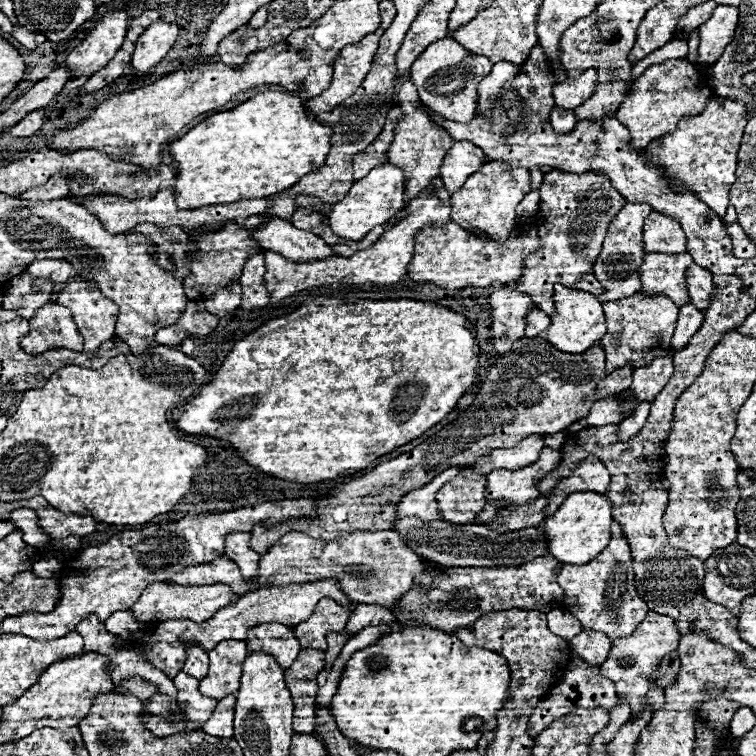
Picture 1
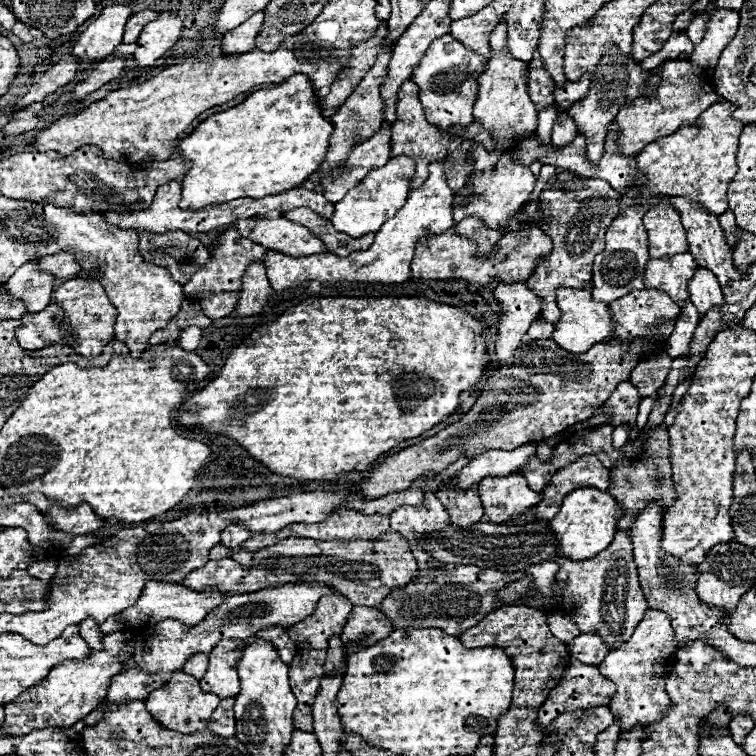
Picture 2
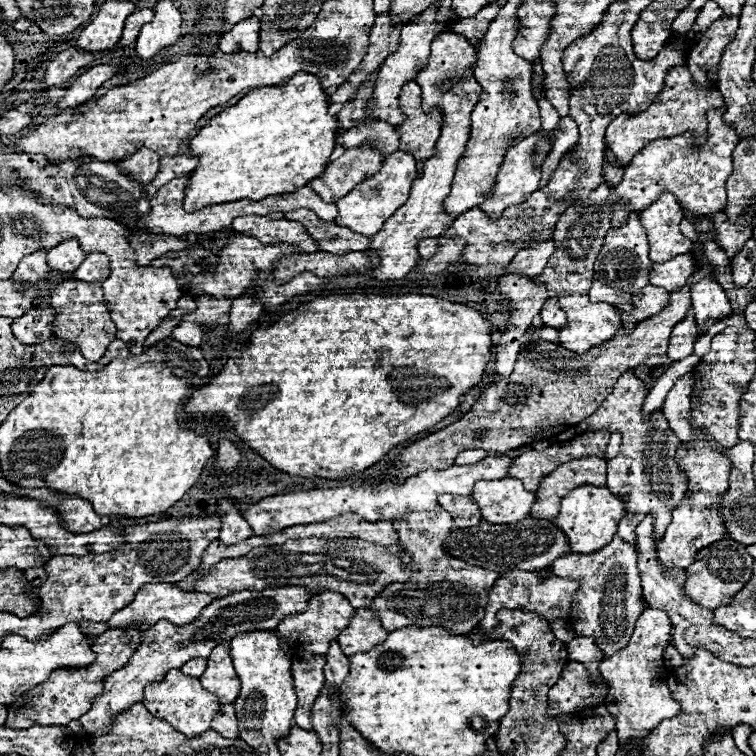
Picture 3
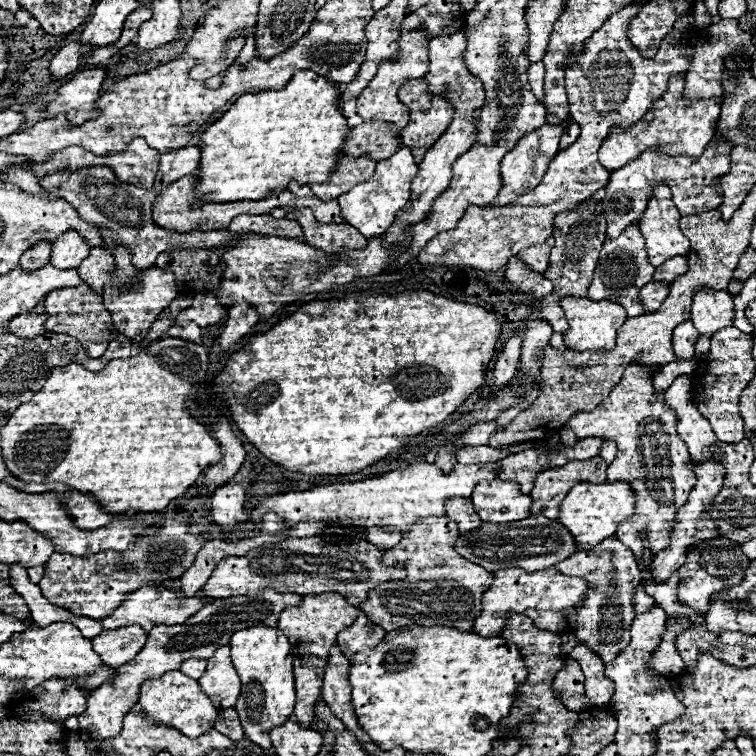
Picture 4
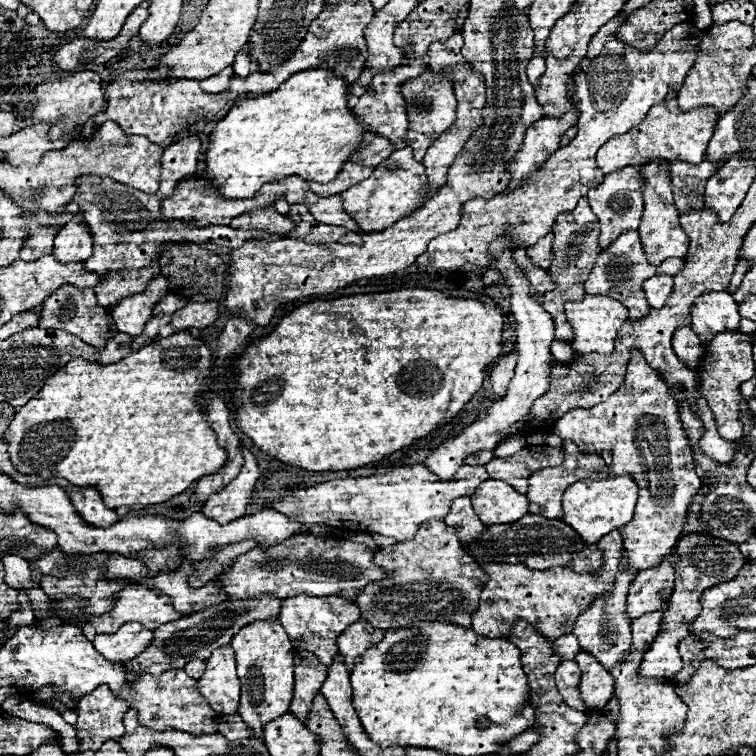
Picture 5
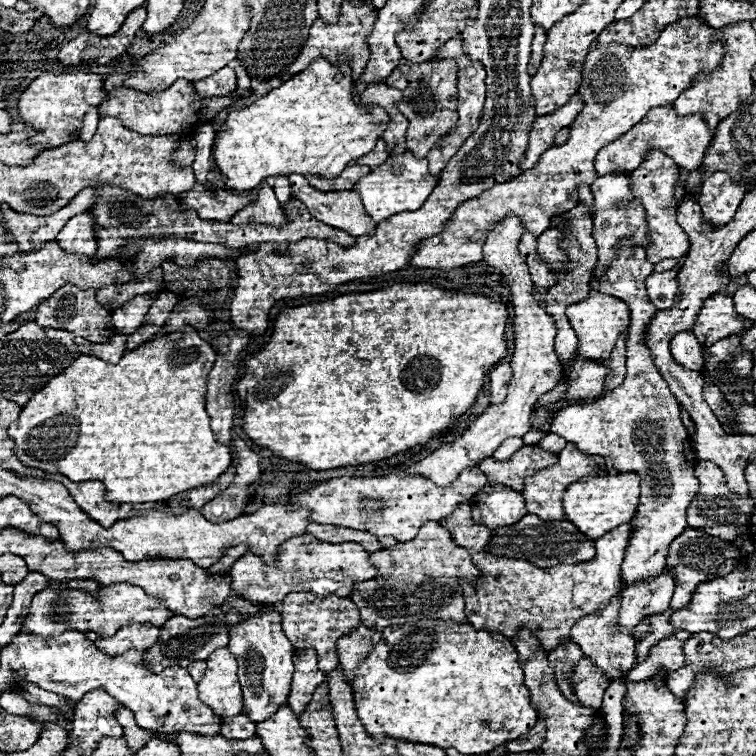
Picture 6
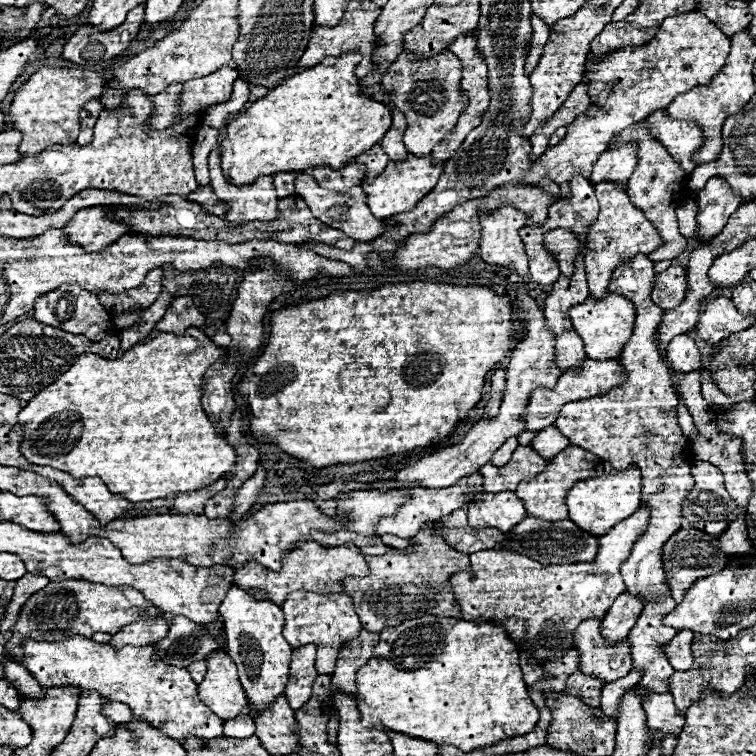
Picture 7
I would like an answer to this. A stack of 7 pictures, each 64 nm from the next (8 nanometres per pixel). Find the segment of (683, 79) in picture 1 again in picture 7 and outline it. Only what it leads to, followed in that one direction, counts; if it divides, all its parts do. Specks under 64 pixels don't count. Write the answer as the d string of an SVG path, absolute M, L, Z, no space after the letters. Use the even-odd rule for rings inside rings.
M666 108L654 110L646 122L650 124L652 138L656 138L672 154L672 158L682 164L684 172L696 168L696 162L692 162L692 150L698 150L702 142L696 122L676 122L674 118L668 118ZM620 146L620 148L610 148L600 158L596 160L592 168L592 184L598 184L602 180L612 180L626 188L630 174L636 168L636 146Z

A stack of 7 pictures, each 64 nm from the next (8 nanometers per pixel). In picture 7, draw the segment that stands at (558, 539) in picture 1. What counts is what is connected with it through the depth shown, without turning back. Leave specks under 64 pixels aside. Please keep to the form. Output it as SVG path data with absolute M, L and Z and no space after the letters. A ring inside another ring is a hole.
M630 466L624 472L580 480L568 490L566 506L568 518L576 526L588 530L590 534L604 536L610 528L620 524L624 518L632 516L640 508L640 470L636 466Z

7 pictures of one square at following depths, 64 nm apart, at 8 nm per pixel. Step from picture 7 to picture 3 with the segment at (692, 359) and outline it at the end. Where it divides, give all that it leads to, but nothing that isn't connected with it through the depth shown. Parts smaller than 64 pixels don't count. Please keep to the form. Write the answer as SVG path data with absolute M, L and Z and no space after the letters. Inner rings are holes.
M692 308L688 310L688 314L684 316L684 320L680 320L674 330L672 330L672 336L670 336L670 346L668 346L668 358L672 362L678 362L686 356L692 354L692 346L698 338L698 328L696 328L696 322L694 322L694 314L692 314Z

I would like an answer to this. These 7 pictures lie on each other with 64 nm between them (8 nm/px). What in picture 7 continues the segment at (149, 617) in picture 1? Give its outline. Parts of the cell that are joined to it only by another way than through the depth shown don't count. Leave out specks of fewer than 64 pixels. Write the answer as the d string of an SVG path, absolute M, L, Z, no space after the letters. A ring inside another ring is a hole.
M62 580L62 582L50 582L46 588L38 590L30 596L30 600L22 606L20 618L14 624L14 632L10 642L6 644L6 650L14 652L16 658L22 654L22 642L26 638L36 638L44 642L52 640L64 640L72 634L80 634L90 638L94 632L106 632L116 634L122 626L128 622L136 622L136 618L156 618L164 616L160 608L156 608L152 602L148 602L140 590L132 590L126 586L104 586L104 584L92 584L86 580Z

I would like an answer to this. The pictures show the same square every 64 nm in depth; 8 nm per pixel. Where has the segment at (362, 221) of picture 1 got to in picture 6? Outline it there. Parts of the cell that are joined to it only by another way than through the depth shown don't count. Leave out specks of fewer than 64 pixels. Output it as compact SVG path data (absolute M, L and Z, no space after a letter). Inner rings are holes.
M406 150L404 154L392 154L382 166L372 170L368 176L360 178L352 190L360 194L364 212L376 224L380 224L392 218L394 214L418 210L426 202L428 194L434 190L436 184L438 180L428 172L428 160L418 160L412 156L410 150Z

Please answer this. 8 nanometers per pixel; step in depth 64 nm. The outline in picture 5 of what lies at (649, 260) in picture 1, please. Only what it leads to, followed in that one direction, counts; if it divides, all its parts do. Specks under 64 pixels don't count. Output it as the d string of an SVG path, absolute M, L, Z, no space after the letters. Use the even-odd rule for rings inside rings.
M668 258L656 268L656 274L672 274L672 276L676 276L682 270L682 266L684 266L684 258Z

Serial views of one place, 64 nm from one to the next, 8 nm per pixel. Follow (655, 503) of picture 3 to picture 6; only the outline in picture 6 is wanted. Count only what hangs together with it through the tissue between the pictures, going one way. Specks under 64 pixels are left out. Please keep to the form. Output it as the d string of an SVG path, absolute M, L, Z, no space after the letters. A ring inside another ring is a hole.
M620 242L620 246L616 248L616 262L612 262L612 266L608 266L608 274L604 274L604 278L592 278L590 280L588 286L590 286L592 292L602 292L602 294L608 294L608 296L616 296L630 306L630 330L628 330L628 344L626 344L626 358L628 358L626 360L626 378L616 390L612 390L600 402L580 404L580 406L566 406L566 408L558 410L558 414L554 416L554 420L550 424L552 434L560 434L568 442L574 442L578 446L578 450L584 450L584 454L608 456L613 462L613 468L616 468L618 472L632 470L632 472L640 474L642 494L640 494L636 514L630 522L632 524L632 534L628 538L626 556L624 556L624 562L622 562L622 578L626 580L628 586L634 584L636 580L656 576L664 570L666 556L668 556L668 546L672 544L672 538L676 538L676 534L682 534L686 530L686 526L688 526L686 524L686 510L688 510L690 502L694 500L694 496L698 494L698 478L694 476L696 456L694 456L694 450L692 450L690 434L682 426L680 404L674 398L674 394L670 392L666 380L660 376L658 368L654 366L654 362L650 358L648 348L642 342L648 322L658 312L646 296L646 278L652 272L654 272L654 264L646 260L646 250L644 248L636 246L634 242Z

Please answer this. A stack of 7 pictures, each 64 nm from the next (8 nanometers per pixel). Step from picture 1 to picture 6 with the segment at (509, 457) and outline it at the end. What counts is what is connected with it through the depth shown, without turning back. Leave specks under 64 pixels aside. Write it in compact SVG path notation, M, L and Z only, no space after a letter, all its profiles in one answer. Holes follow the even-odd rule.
M474 466L472 470L462 470L460 478L452 482L452 486L436 486L428 482L428 478L420 478L420 474L412 476L406 470L396 470L388 476L376 478L332 478L328 482L316 484L310 490L296 494L288 504L290 506L308 506L310 522L318 524L334 524L354 530L366 530L374 536L392 536L398 542L408 542L418 534L418 528L430 520L442 520L456 508L458 502L470 500L476 492L486 486L486 474ZM364 498L372 498L384 502L380 510L364 510Z

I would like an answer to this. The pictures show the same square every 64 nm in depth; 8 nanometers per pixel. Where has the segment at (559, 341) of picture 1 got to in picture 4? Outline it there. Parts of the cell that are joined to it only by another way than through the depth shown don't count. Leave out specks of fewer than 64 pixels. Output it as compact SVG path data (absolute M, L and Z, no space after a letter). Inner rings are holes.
M586 296L582 298L562 298L560 306L566 312L570 328L564 332L564 344L568 350L578 350L578 352L588 352L588 350L610 350L614 348L616 332L618 328L626 322L626 312L622 306L610 300L588 300Z

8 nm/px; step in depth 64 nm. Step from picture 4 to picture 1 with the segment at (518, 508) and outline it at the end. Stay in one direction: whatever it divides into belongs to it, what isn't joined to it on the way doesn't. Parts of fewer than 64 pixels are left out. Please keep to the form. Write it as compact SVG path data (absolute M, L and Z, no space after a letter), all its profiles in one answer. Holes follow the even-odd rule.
M544 448L540 452L540 458L532 462L532 466L524 466L524 470L494 470L488 474L486 500L528 504L540 496L540 490L536 490L536 478L544 478L544 474L548 474L548 470L558 464L560 452Z

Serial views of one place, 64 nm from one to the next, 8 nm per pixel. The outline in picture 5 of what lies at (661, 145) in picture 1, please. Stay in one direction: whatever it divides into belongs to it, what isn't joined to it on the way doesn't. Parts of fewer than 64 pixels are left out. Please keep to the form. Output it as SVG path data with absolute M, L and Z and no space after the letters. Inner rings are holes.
M704 158L700 164L692 166L684 160L670 160L668 162L668 174L670 174L670 182L672 182L672 192L674 192L674 202L676 202L676 208L680 212L692 212L692 210L706 210L704 206L704 184L700 182L706 182L712 174L716 174L718 168L722 168L724 164L720 166L712 166L712 162L708 162L708 158ZM626 166L624 170L616 170L612 174L606 174L604 182L598 188L592 188L588 192L592 212L600 220L600 246L602 248L606 248L610 242L614 242L622 232L638 230L642 210L644 210L642 190L644 190L642 166Z

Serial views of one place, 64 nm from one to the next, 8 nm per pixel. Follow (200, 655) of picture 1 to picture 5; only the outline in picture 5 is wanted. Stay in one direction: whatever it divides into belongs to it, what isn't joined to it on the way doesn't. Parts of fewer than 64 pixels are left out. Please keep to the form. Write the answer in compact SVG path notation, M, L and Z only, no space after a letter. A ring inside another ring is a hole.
M192 660L184 666L184 672L188 676L192 676L194 680L198 680L202 674L204 674L204 666L206 666L206 660Z

